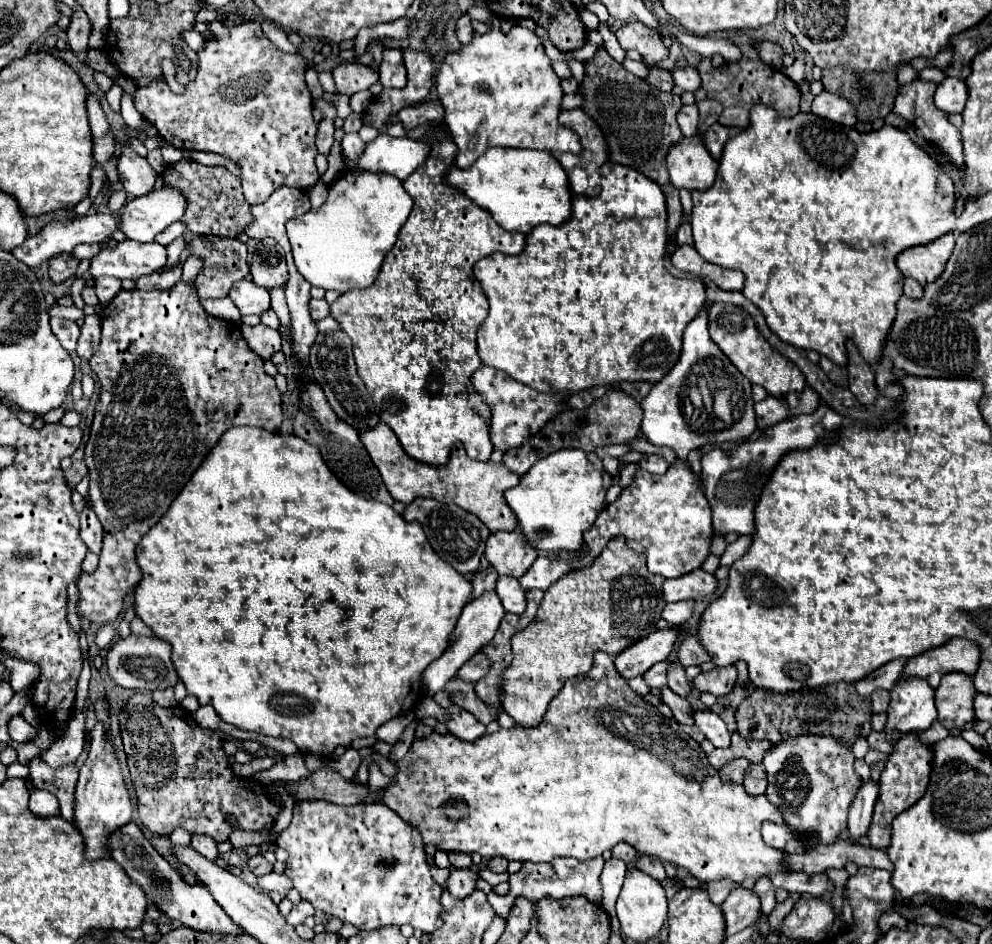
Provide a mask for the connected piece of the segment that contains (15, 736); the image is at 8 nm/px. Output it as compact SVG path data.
M15 715L9 721L9 737L11 737L11 741L27 743L29 739L35 737L35 729L21 715Z

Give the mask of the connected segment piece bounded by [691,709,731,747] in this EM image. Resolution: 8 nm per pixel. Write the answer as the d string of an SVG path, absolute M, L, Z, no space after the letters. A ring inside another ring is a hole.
M705 709L705 711L693 711L691 713L695 725L701 729L701 733L715 745L715 747L729 747L731 741L731 733L727 729L727 725L721 721L719 715L715 715L713 711Z

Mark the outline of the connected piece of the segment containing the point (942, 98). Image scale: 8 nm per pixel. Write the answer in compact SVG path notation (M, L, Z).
M943 79L939 85L937 85L937 91L935 91L935 105L945 111L945 113L961 113L963 107L965 107L965 101L967 101L967 87L965 87L965 81L959 81L959 79Z

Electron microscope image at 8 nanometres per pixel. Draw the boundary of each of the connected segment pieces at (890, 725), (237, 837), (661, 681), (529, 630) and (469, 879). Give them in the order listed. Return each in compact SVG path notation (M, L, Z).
M901 679L895 683L887 709L887 739L895 729L899 733L925 731L935 719L935 689L925 679Z
M232 816L227 817L227 821L234 826L233 832L229 836L229 841L235 849L245 849L249 845L261 845L265 841L269 841L269 833L267 835L251 835L251 831L244 831L236 826L236 820Z
M661 661L657 665L653 665L645 675L643 675L645 683L649 685L649 689L661 689L667 685L667 661Z
M615 537L593 565L553 583L545 591L535 619L511 639L513 661L503 671L499 685L501 709L519 725L539 725L549 701L563 683L589 671L595 651L617 655L655 631L655 623L665 607L663 581L661 575L647 571L643 555L631 551L621 537Z
M453 869L445 883L445 889L457 899L467 897L473 893L475 881L477 881L477 875L471 869Z

